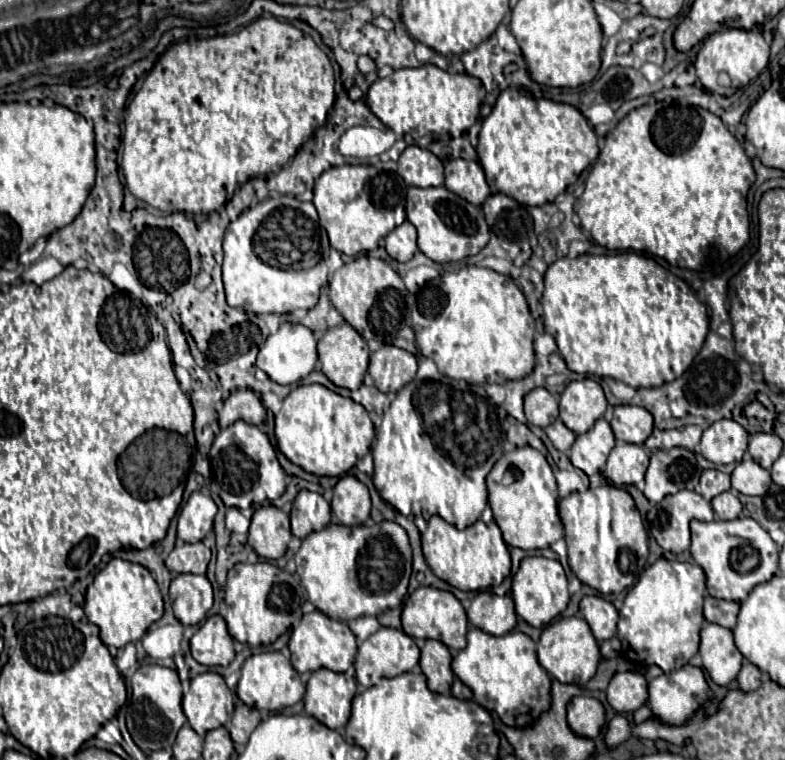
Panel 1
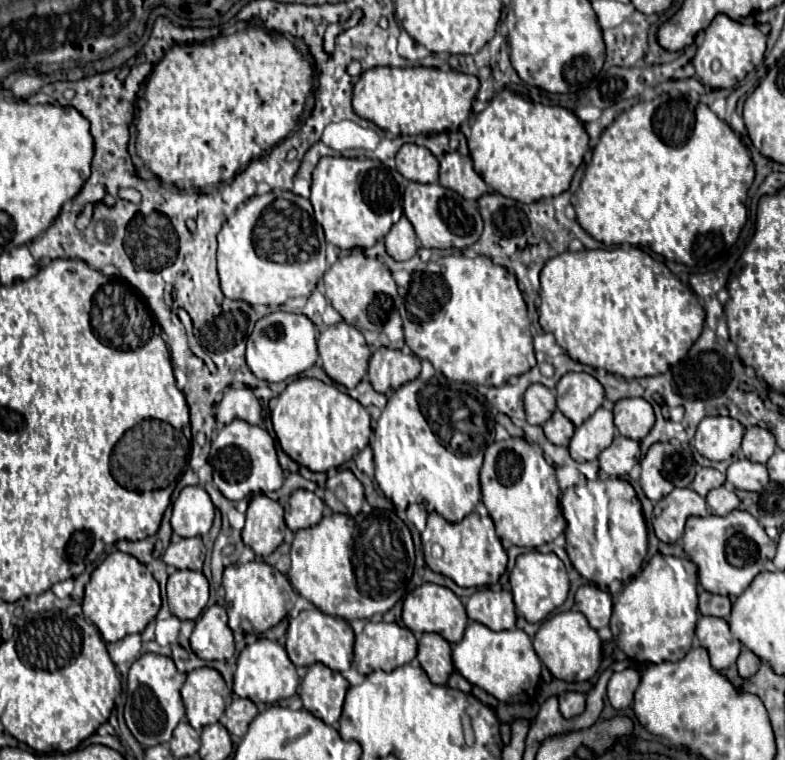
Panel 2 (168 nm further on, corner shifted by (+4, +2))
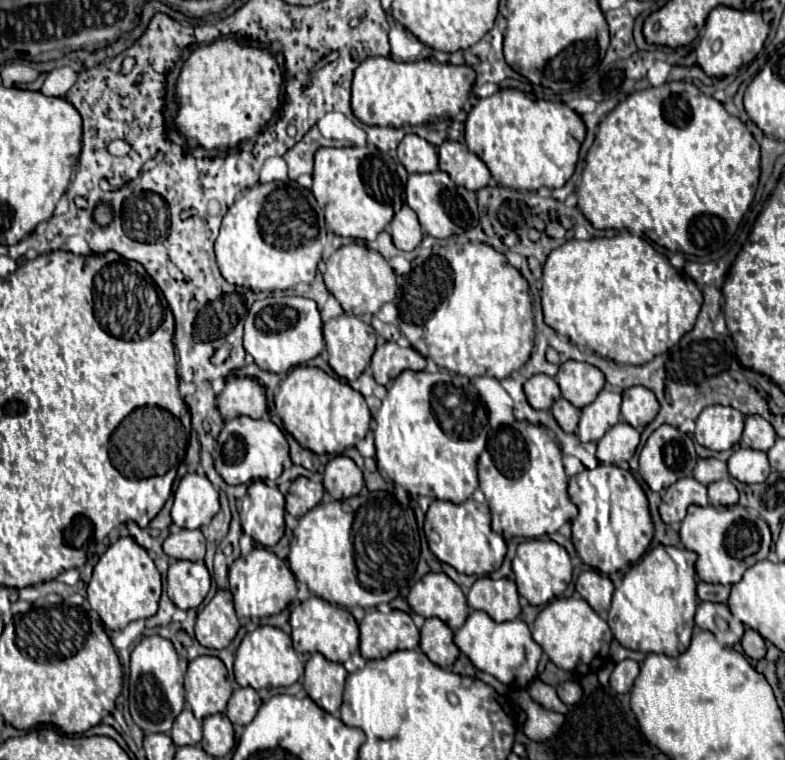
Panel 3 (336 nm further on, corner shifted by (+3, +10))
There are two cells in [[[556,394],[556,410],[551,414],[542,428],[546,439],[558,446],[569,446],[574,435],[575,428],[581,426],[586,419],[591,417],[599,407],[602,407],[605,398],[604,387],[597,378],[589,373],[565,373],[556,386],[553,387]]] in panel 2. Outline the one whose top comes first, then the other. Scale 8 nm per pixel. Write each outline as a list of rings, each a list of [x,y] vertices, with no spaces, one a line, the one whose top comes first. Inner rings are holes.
[[[566,372],[553,389],[556,394],[556,409],[574,422],[575,428],[602,407],[606,399],[603,385],[586,372]]]
[[[556,409],[542,426],[546,439],[558,446],[569,446],[575,432],[574,422]]]

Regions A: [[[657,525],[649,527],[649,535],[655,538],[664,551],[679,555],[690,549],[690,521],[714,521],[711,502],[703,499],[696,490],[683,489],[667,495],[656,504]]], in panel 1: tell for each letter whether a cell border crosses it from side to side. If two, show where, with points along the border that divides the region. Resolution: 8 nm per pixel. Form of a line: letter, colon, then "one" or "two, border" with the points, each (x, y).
A: one

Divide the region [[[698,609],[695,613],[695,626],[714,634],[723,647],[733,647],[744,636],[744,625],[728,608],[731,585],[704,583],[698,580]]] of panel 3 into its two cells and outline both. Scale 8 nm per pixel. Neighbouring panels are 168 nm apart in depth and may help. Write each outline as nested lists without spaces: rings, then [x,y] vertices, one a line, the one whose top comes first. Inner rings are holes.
[[[698,580],[697,585],[697,597],[699,597],[699,602],[727,604],[731,593],[731,585],[704,583],[702,580]]]
[[[699,602],[695,626],[714,634],[723,647],[733,647],[744,636],[744,625],[730,612],[728,604]]]

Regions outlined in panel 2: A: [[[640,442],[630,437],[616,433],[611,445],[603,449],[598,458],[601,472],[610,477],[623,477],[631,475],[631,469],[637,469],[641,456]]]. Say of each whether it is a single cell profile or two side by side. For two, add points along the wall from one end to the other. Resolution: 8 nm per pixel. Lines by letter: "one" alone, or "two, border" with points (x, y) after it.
A: one

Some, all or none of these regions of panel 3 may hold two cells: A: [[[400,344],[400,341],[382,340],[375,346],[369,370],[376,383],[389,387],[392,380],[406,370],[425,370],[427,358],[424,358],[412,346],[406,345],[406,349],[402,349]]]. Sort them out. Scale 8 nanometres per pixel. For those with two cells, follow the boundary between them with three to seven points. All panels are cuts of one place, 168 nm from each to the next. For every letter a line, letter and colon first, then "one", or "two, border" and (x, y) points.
A: one

